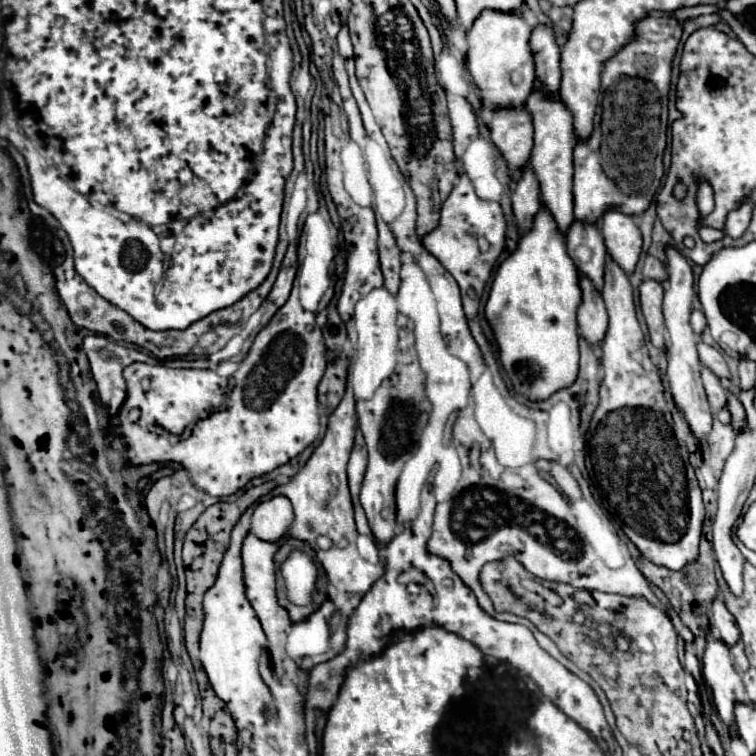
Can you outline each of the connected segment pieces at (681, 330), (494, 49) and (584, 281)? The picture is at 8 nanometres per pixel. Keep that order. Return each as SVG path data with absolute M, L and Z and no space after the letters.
M666 245L666 271L668 271L668 289L664 291L664 321L668 329L668 381L670 391L674 395L676 405L684 411L686 421L696 439L708 435L712 427L712 409L706 401L706 393L700 379L700 359L698 359L698 335L690 327L690 311L692 311L692 297L694 297L694 277L688 261L680 255L680 251L672 245Z
M484 9L478 19L474 21L472 29L468 31L468 71L472 75L472 81L478 87L478 93L482 95L482 99L486 99L492 109L496 107L518 107L524 105L528 99L528 91L532 89L534 83L534 57L530 51L530 25L524 21L524 17L520 13L502 13L502 11L494 11L494 9Z
M580 273L578 285L582 291L582 301L578 305L578 331L590 345L594 345L596 341L604 339L604 327L608 327L606 307L600 291L586 275Z

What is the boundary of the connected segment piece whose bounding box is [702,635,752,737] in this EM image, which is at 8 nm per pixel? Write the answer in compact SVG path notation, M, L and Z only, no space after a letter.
M708 635L708 645L706 645L702 663L704 663L704 667L702 667L704 679L708 681L708 685L712 687L712 693L714 693L716 711L718 711L720 719L724 721L724 725L728 727L730 737L736 737L734 705L736 703L752 705L752 703L748 703L748 695L744 691L740 673L732 667L728 647L722 641Z

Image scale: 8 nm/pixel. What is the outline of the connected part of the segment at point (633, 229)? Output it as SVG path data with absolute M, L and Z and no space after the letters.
M610 209L602 215L600 229L608 255L612 255L612 259L616 259L624 271L632 273L642 251L642 235L634 223L634 217Z

